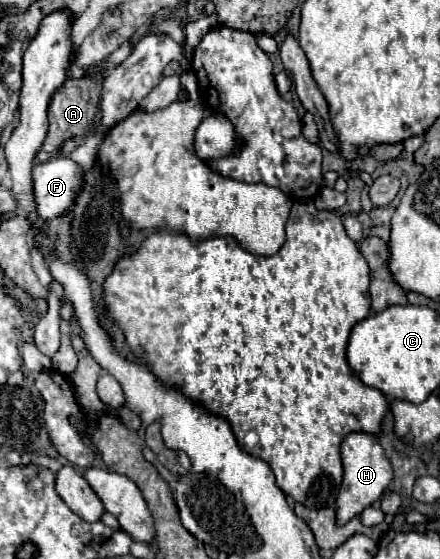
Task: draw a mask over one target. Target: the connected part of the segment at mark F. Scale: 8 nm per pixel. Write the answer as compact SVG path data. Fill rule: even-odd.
M55 157L33 167L33 197L41 219L61 217L69 211L81 189L79 167L69 157Z

